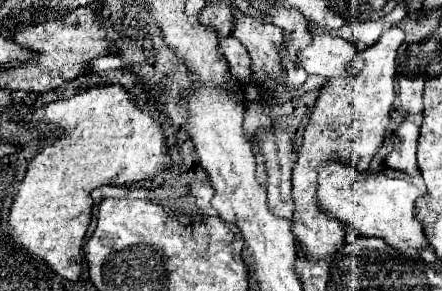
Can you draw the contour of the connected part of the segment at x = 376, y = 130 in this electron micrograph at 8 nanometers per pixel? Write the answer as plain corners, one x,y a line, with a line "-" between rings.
399,27
385,29
373,47
361,51
363,69
359,73
351,77
329,79
325,87
321,87
319,91
319,99
313,107
309,125
303,133
299,159
293,165
291,175
295,203
291,231
295,235
299,251
309,261
333,257
337,251
345,247
345,231
343,227
339,227
339,221
331,221
331,217
319,213
316,197
319,187
319,165
327,161
335,163
335,157
349,155
353,149
357,149
357,155
369,157
379,151
379,147
383,145
385,129
389,125
389,111
395,101
395,57
403,39
405,33

